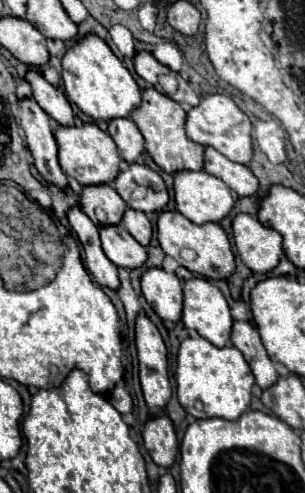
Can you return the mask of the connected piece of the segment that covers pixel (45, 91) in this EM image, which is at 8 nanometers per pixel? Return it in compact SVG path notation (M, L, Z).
M30 69L26 73L26 81L32 85L32 97L38 101L38 105L60 125L72 125L74 123L74 111L66 99L66 95L50 85L36 69Z

